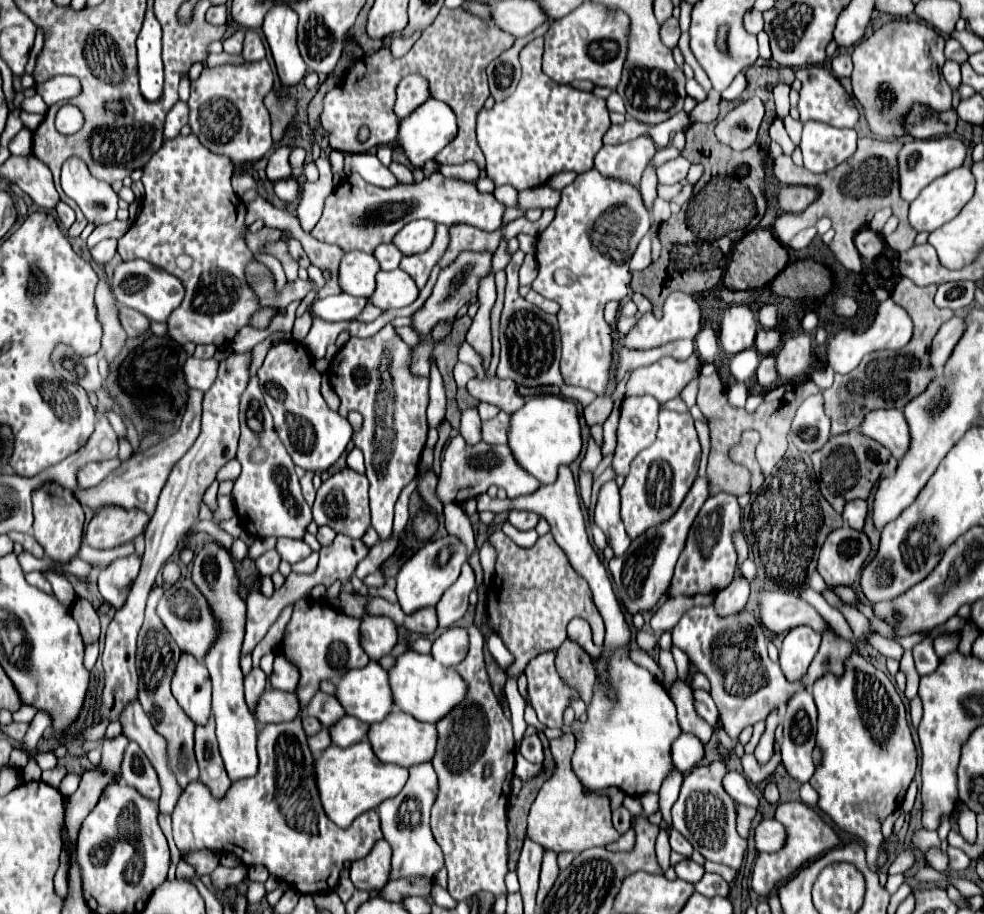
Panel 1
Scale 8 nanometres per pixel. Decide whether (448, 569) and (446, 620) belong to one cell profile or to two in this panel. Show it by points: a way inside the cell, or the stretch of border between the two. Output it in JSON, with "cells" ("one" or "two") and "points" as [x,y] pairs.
{"cells":"two","points":[[435,607],[440,602],[442,595],[448,590],[448,587],[451,587],[460,576],[463,564],[468,562]]}

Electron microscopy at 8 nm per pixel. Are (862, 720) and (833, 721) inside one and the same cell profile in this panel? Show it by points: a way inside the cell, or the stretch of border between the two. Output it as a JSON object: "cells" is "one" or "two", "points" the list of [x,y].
{"cells":"one","points":[[847,723]]}

